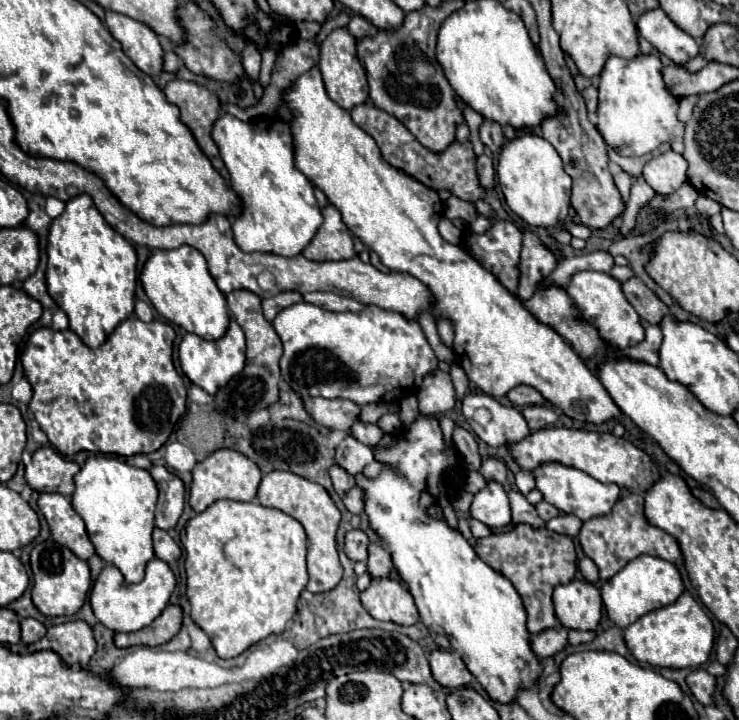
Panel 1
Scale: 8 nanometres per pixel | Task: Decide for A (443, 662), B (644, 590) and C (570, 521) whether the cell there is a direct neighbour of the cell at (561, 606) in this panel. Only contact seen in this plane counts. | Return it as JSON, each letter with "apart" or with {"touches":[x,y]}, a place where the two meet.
{"A":"apart","B":{"touches":[601,598]},"C":"apart"}

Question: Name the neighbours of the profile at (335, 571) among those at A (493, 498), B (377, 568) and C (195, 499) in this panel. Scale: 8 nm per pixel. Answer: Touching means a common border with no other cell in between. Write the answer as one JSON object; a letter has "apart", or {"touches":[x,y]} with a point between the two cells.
{"A":"apart","B":"apart","C":{"touches":[257,487]}}

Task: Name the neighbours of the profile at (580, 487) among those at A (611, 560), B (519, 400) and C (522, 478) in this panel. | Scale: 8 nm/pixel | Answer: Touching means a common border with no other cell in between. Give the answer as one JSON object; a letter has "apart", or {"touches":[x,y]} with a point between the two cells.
{"A":{"touches":[606,513]},"B":"apart","C":{"touches":[533,478]}}

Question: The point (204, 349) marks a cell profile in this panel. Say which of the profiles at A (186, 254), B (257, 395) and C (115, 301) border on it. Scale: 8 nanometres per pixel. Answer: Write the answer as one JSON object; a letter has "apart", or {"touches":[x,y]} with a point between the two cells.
{"A":{"touches":[211,339]},"B":{"touches":[244,354]},"C":"apart"}

